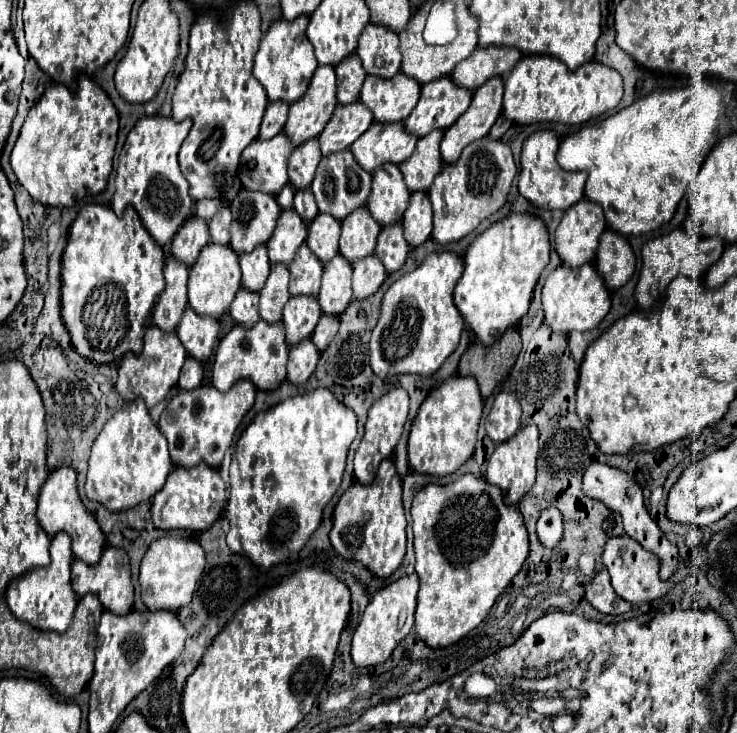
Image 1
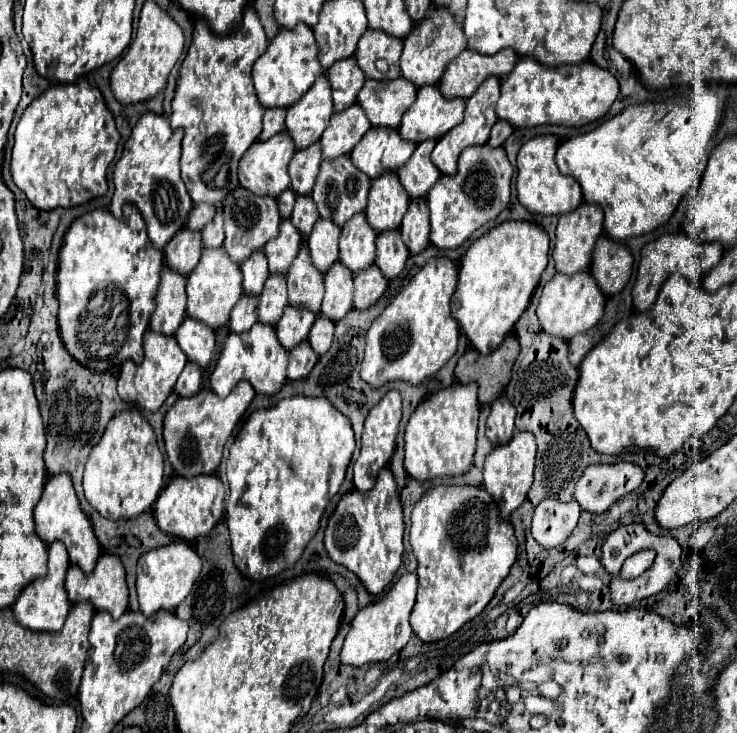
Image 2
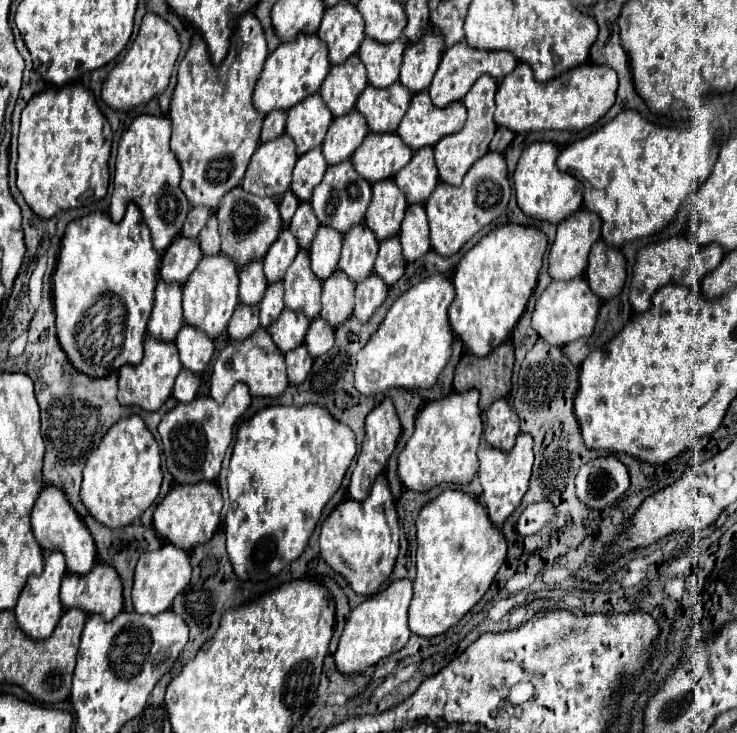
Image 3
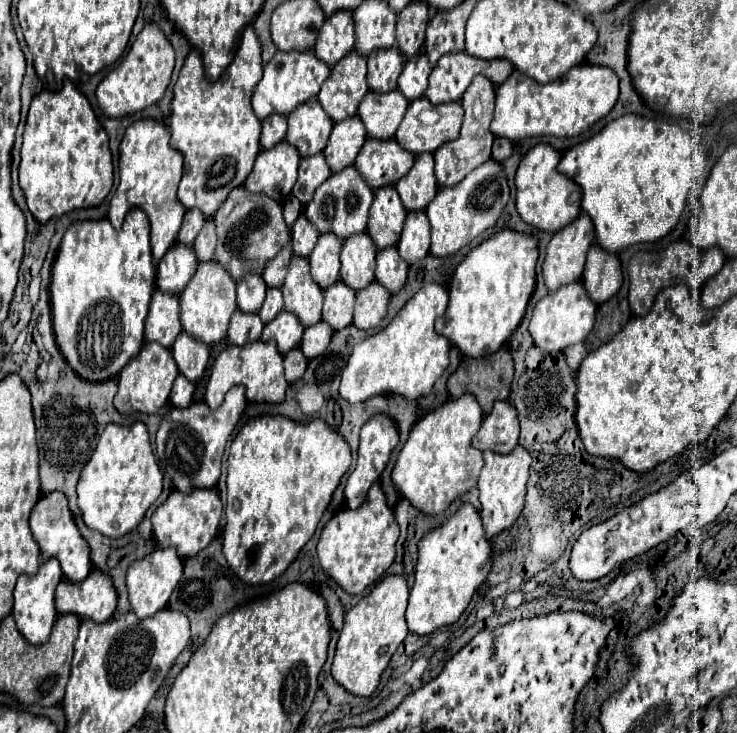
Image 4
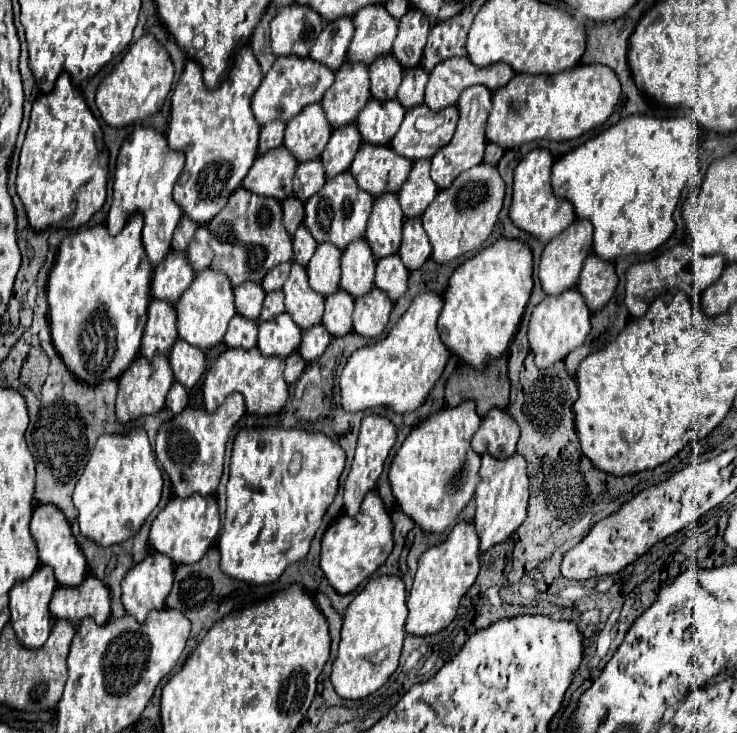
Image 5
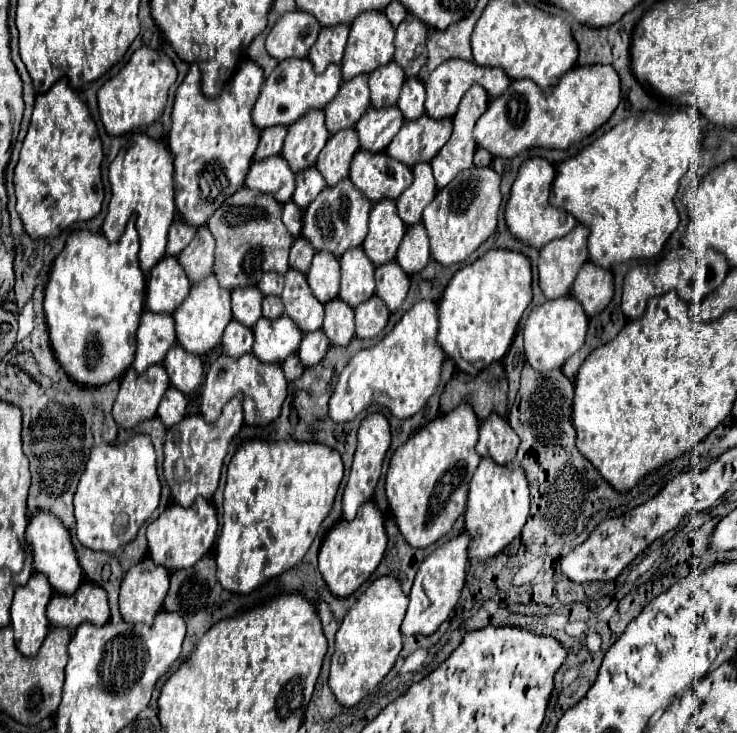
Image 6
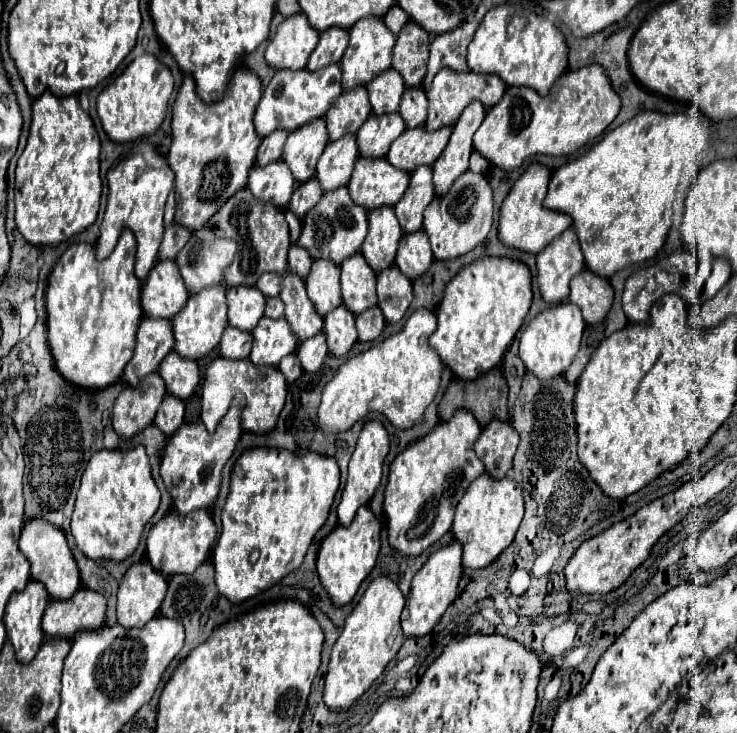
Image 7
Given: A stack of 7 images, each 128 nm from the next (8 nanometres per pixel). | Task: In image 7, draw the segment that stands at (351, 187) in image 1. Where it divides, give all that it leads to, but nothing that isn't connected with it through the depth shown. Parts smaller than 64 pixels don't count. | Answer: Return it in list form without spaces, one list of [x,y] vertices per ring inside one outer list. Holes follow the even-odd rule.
[[[344,186],[332,192],[324,192],[324,196],[320,198],[320,204],[316,204],[316,208],[312,208],[308,216],[304,216],[302,234],[296,244],[306,248],[314,260],[326,258],[326,260],[332,260],[334,264],[340,264],[344,258],[360,250],[366,238],[366,232],[368,232],[368,212],[364,210],[364,206],[358,206],[350,198],[348,188]]]

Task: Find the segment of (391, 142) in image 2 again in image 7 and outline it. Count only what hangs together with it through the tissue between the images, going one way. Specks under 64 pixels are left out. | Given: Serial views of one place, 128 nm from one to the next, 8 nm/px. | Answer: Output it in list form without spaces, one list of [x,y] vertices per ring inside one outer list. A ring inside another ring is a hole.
[[[364,158],[356,160],[348,190],[356,204],[366,210],[378,206],[394,206],[410,184],[410,174],[394,168],[386,158]]]

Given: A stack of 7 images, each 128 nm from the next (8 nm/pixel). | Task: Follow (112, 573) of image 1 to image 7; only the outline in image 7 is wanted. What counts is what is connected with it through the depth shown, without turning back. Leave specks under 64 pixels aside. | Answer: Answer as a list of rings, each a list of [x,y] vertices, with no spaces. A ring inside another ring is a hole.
[[[80,588],[72,598],[68,600],[52,600],[44,612],[44,632],[48,636],[66,636],[72,638],[78,630],[96,630],[102,628],[106,618],[106,600],[100,596],[100,592],[94,592],[90,588]]]

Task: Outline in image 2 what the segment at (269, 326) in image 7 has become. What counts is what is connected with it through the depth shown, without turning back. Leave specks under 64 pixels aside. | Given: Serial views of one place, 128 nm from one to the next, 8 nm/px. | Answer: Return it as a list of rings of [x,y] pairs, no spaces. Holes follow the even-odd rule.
[[[286,306],[284,316],[276,324],[276,334],[280,344],[290,350],[296,344],[304,342],[308,338],[308,332],[316,320],[316,314],[312,310],[304,310],[304,306]]]

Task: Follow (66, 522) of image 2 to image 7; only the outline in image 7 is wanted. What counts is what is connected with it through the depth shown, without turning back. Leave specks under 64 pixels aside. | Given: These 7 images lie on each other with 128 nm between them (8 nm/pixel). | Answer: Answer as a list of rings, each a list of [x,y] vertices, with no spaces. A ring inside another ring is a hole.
[[[38,518],[28,520],[22,528],[22,536],[20,536],[18,544],[20,544],[22,554],[30,560],[32,578],[42,582],[48,588],[48,594],[52,598],[66,600],[80,588],[80,574],[78,574],[76,560],[68,548],[66,536],[60,528],[56,528],[54,524],[48,524],[48,520],[38,520]]]

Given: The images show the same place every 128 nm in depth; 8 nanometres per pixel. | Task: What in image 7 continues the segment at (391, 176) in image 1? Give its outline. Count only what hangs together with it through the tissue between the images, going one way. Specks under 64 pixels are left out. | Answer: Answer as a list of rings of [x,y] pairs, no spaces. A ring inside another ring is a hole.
[[[392,206],[374,208],[368,214],[368,236],[362,244],[362,254],[374,272],[382,272],[394,264],[402,228],[394,216]]]

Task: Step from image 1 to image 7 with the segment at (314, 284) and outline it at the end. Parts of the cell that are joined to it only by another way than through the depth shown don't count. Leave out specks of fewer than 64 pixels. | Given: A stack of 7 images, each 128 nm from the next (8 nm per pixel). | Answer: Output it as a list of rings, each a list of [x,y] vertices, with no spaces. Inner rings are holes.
[[[292,272],[284,276],[280,298],[286,306],[286,320],[300,342],[322,332],[324,318],[316,312],[312,300],[306,296],[306,284],[300,276]]]

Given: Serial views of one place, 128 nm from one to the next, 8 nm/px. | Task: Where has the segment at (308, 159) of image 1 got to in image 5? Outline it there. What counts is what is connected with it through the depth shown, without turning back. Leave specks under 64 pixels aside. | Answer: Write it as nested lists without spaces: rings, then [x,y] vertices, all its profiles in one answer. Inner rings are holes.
[[[320,158],[302,162],[298,164],[296,176],[294,176],[294,196],[304,202],[310,196],[314,196],[324,186],[324,182],[326,182],[326,172]]]

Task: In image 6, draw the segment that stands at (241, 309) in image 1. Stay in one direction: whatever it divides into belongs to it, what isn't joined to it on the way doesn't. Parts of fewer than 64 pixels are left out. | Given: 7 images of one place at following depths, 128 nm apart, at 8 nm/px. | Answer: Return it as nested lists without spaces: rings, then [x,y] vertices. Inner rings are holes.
[[[232,320],[226,330],[224,330],[224,338],[222,338],[222,348],[228,356],[238,358],[246,352],[252,352],[252,342],[254,342],[254,334],[250,328],[246,328],[244,324]]]

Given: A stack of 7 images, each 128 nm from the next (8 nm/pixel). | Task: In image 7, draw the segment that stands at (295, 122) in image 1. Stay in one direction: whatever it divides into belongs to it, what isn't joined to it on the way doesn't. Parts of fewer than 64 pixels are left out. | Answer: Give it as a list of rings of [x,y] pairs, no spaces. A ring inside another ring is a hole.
[[[312,120],[288,136],[282,160],[288,164],[298,182],[304,182],[316,174],[316,162],[326,144],[328,134],[324,120]]]

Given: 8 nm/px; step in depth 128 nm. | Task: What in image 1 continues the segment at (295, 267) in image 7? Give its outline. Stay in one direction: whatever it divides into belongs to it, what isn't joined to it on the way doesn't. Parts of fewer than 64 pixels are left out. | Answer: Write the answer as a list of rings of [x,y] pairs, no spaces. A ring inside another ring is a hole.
[[[296,190],[294,194],[294,210],[300,214],[300,218],[304,222],[312,222],[314,216],[318,214],[318,208],[316,208],[316,202],[314,202],[314,196],[310,190]]]

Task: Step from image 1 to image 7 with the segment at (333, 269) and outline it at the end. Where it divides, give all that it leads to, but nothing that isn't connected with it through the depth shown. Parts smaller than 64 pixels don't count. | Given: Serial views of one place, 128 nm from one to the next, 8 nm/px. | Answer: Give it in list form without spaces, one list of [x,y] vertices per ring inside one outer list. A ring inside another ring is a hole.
[[[338,306],[324,316],[324,334],[328,338],[328,348],[334,356],[346,354],[356,342],[354,314],[346,306]]]

